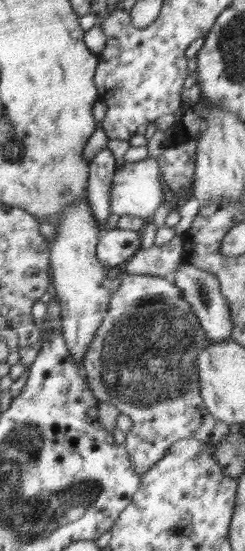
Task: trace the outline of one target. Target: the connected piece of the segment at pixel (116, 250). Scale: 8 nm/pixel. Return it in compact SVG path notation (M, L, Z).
M107 230L102 232L97 242L97 259L106 266L121 266L141 247L141 231Z

